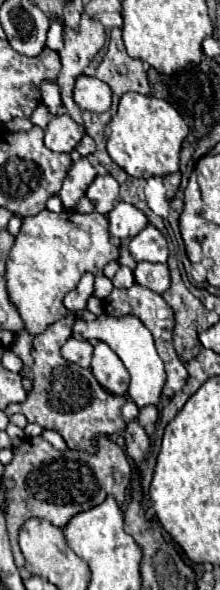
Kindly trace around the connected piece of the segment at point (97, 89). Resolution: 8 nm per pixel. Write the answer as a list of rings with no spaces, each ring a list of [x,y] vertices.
[[[80,76],[76,80],[76,88],[74,88],[74,102],[88,112],[106,112],[110,108],[110,98],[112,92],[108,88],[108,84],[104,84],[98,78],[90,78],[90,76]]]

